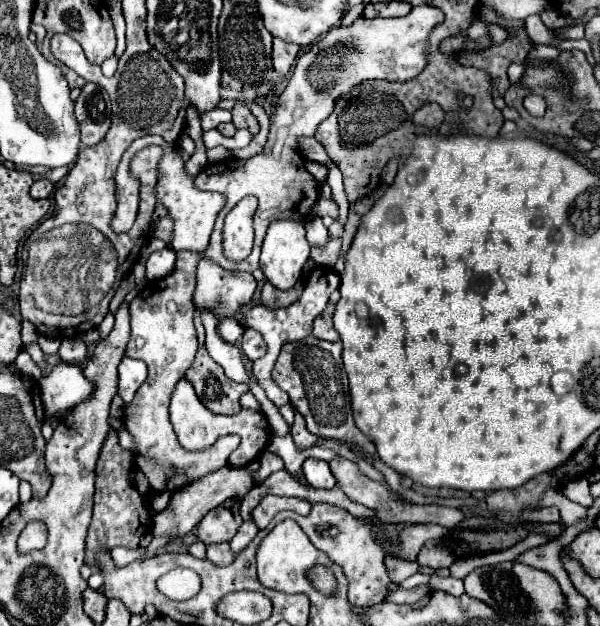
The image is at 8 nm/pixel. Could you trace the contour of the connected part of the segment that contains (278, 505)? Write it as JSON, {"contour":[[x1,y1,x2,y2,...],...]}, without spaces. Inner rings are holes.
{"contour":[[266,495,260,505,252,511,252,519,258,527,266,527,276,513,284,511,284,509,290,509,294,513,300,513,300,515,308,515,308,511,312,509,312,505,308,501,302,501,302,499,296,499,296,497,276,497,276,495]]}

